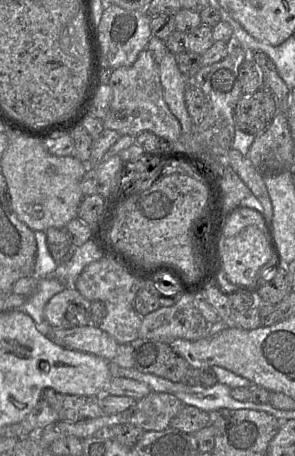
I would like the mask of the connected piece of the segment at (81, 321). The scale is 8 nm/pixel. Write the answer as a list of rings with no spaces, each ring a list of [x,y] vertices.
[[[65,288],[48,301],[44,318],[49,326],[56,328],[88,326],[91,324],[91,302],[76,289]]]

